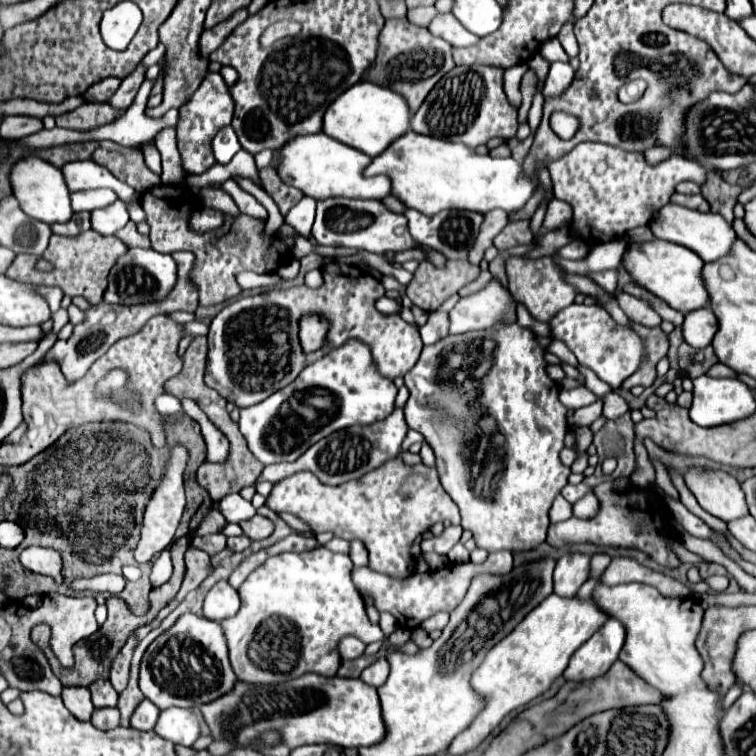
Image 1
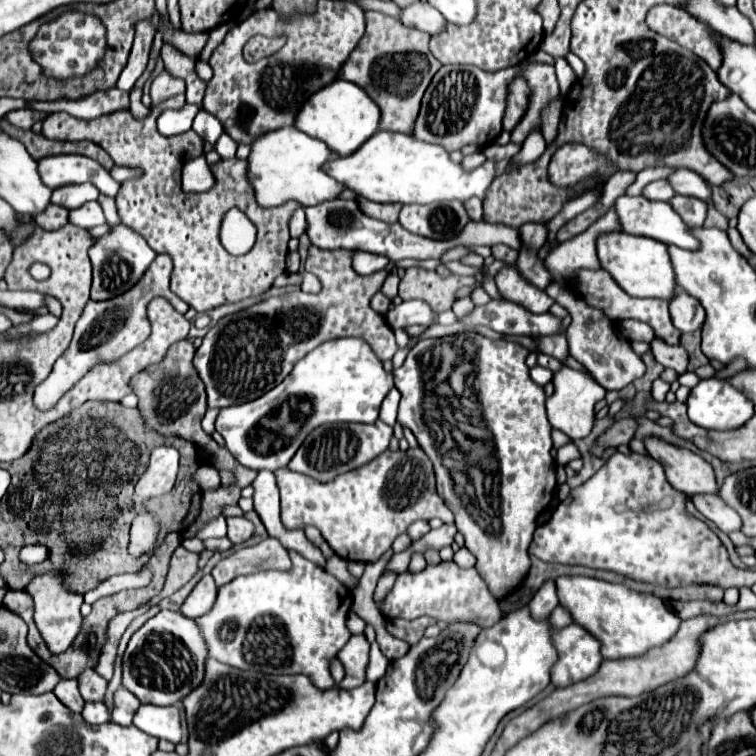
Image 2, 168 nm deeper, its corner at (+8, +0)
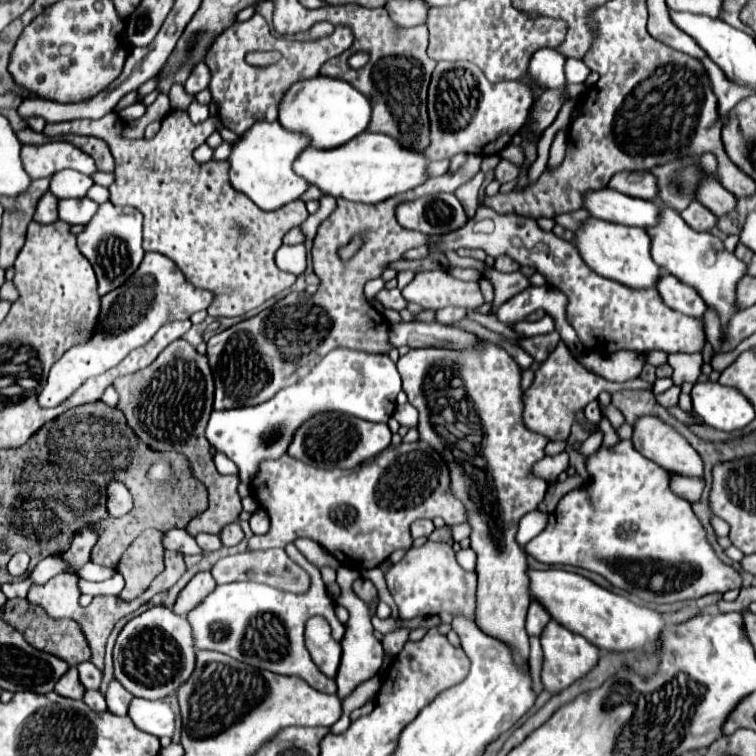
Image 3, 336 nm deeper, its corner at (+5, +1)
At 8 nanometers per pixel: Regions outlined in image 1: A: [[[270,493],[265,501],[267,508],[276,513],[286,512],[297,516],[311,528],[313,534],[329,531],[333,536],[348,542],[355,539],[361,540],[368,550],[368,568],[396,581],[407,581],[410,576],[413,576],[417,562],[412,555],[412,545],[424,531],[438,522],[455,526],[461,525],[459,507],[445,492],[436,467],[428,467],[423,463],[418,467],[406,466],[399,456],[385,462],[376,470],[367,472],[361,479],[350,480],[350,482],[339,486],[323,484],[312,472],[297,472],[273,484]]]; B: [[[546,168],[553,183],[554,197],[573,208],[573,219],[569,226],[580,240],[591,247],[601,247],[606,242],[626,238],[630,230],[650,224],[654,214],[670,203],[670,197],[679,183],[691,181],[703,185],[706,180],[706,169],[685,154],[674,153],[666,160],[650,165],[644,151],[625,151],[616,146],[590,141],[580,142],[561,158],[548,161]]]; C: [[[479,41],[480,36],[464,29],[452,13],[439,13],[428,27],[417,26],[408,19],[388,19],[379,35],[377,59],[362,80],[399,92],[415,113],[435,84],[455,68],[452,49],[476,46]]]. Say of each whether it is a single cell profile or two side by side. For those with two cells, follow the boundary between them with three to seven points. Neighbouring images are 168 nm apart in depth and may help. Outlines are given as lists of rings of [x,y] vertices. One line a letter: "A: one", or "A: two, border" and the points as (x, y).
A: one
B: one
C: two, border (428, 27), (433, 34), (445, 40), (453, 47)

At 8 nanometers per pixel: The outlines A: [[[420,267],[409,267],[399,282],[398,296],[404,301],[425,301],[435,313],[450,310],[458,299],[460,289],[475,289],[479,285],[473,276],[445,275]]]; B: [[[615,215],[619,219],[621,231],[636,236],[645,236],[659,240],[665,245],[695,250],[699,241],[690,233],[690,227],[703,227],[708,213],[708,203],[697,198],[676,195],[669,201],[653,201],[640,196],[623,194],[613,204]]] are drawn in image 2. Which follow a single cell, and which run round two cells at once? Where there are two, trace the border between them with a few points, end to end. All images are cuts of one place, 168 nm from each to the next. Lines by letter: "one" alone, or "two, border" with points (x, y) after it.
A: one
B: two, border (668, 201), (672, 209), (688, 228)

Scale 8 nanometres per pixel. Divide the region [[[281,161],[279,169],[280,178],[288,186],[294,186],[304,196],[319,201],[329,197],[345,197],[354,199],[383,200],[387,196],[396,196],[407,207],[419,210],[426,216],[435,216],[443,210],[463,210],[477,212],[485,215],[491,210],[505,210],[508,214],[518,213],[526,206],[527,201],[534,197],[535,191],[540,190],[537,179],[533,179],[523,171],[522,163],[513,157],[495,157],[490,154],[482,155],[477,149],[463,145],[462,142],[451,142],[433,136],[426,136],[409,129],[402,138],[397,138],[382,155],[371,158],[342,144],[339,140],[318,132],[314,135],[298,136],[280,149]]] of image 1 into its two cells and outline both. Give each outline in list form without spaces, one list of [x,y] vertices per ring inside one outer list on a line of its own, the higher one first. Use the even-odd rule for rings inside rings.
[[[409,129],[402,138],[397,138],[382,155],[371,159],[366,169],[368,177],[386,175],[391,178],[393,196],[407,207],[419,210],[426,216],[435,216],[443,210],[463,210],[485,215],[491,210],[505,210],[508,214],[518,213],[526,206],[527,201],[534,197],[535,191],[540,190],[537,179],[533,179],[523,171],[522,163],[513,157],[495,157],[490,154],[482,155],[477,149],[463,145],[462,142],[451,142],[433,136],[426,136]]]
[[[323,131],[287,141],[283,149],[280,149],[280,155],[281,161],[277,172],[283,182],[288,186],[294,186],[304,196],[309,196],[315,201],[329,197],[383,200],[393,194],[391,178],[386,175],[371,177],[366,175],[371,157],[327,136]]]

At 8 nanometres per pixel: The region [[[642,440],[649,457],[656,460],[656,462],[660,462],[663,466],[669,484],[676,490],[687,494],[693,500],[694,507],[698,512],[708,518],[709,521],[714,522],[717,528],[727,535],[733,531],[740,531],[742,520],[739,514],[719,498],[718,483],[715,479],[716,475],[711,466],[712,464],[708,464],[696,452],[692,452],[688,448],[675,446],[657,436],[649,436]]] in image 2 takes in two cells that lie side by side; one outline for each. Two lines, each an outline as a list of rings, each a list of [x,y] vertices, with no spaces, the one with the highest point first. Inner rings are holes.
[[[657,436],[643,440],[650,458],[660,462],[665,476],[673,488],[687,494],[718,494],[718,483],[712,464],[688,448],[675,446]]]
[[[703,493],[691,495],[695,508],[714,522],[717,528],[727,535],[733,531],[740,531],[742,520],[731,507],[727,506],[718,494]]]

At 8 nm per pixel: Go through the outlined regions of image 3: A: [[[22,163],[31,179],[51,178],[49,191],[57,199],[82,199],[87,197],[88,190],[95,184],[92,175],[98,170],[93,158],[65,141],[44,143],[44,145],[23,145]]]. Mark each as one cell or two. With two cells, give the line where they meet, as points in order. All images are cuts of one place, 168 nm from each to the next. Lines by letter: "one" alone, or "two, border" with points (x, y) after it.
A: two, border (91, 177), (78, 170), (63, 168), (52, 178)

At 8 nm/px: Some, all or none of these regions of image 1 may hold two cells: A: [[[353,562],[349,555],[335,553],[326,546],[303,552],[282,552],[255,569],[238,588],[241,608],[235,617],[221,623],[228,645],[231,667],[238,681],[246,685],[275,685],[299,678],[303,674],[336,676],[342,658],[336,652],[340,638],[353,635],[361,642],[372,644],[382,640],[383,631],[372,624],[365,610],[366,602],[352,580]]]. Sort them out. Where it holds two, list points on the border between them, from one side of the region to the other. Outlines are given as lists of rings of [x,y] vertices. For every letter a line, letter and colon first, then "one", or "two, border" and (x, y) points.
A: one

